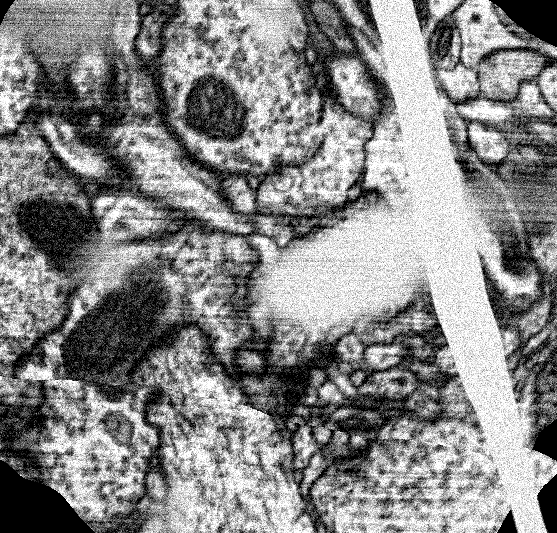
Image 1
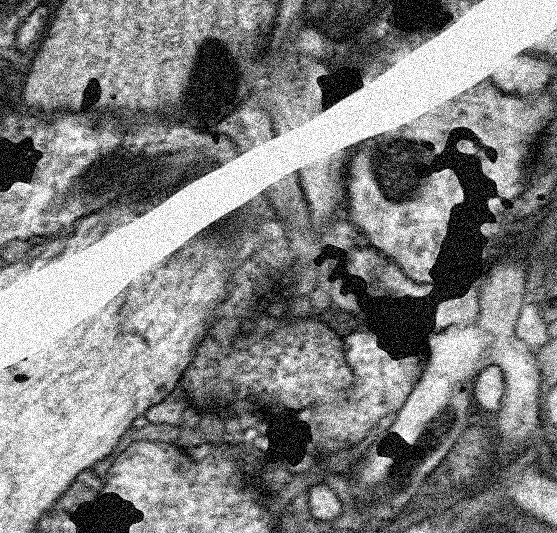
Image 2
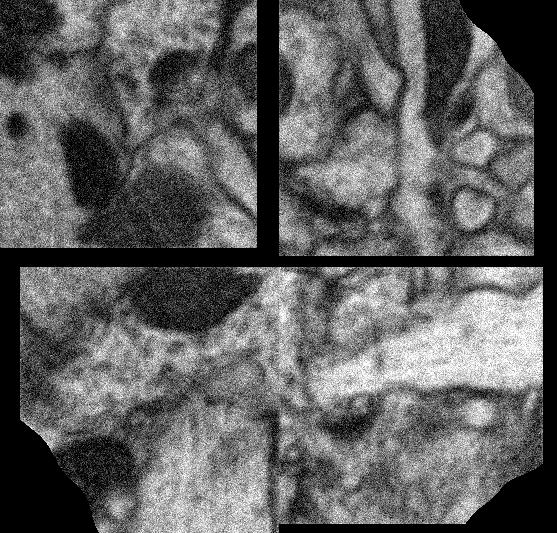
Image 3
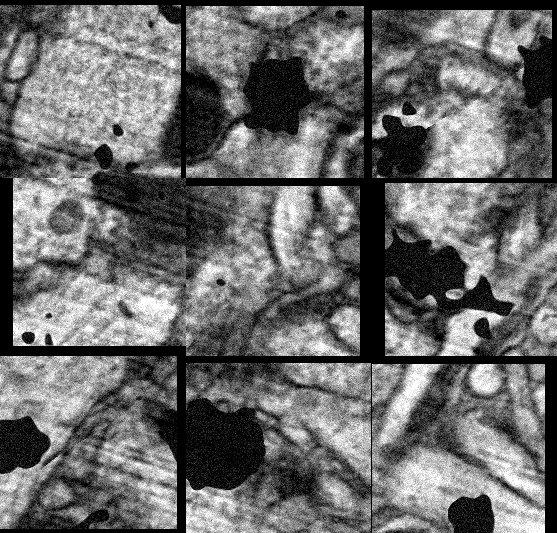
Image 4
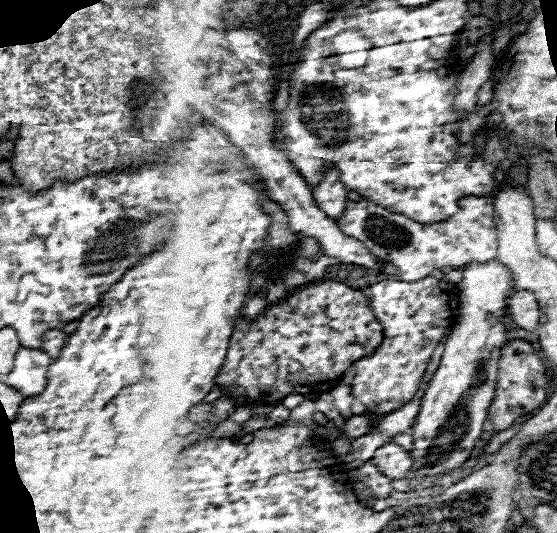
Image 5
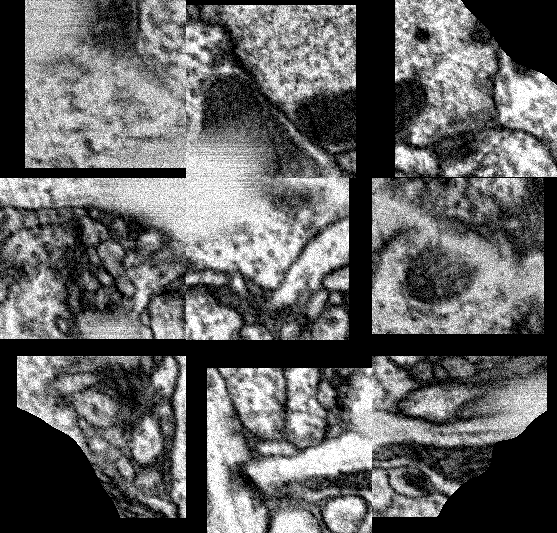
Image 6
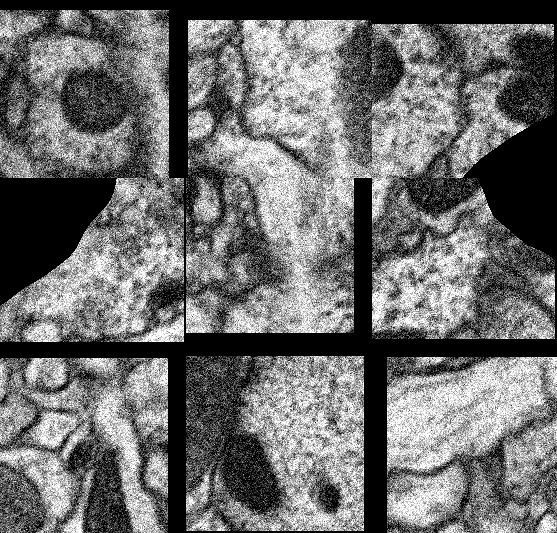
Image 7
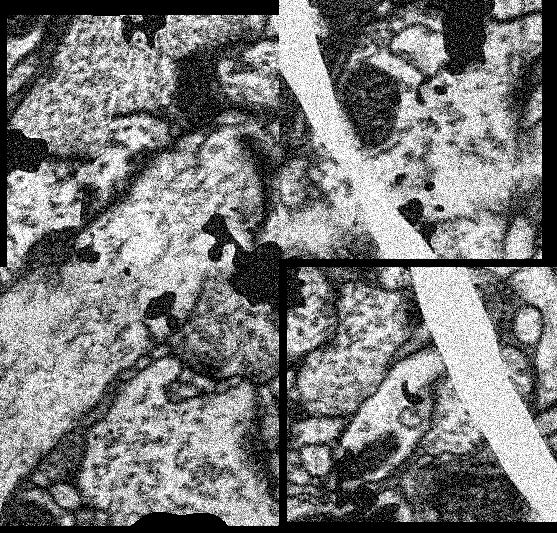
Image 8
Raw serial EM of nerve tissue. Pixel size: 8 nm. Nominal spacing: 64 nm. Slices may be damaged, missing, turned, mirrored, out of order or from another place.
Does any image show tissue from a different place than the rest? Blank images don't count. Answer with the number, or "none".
none

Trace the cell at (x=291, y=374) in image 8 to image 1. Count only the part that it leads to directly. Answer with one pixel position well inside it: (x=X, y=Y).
(x=389, y=355)

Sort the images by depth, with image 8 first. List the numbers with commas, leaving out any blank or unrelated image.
8, 5, 2, 1, 4, 6, 3, 7

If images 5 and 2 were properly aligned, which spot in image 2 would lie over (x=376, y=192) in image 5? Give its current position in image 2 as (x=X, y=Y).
(x=380, y=240)

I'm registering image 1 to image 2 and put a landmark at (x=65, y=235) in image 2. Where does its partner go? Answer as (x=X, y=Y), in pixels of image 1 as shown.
(x=156, y=439)

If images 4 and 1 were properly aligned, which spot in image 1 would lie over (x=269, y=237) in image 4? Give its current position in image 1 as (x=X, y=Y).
(x=212, y=228)

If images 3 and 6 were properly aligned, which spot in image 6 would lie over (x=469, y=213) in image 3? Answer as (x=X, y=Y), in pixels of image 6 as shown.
(x=341, y=510)

